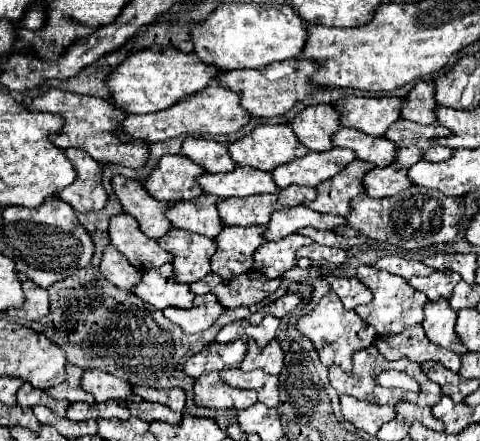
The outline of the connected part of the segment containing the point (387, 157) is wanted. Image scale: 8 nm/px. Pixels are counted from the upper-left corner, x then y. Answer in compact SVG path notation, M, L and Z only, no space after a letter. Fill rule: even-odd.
M339 128L331 136L331 142L333 146L353 150L359 160L371 162L379 168L385 168L387 164L391 164L391 160L395 160L395 144L391 144L387 138L359 132L357 128Z

